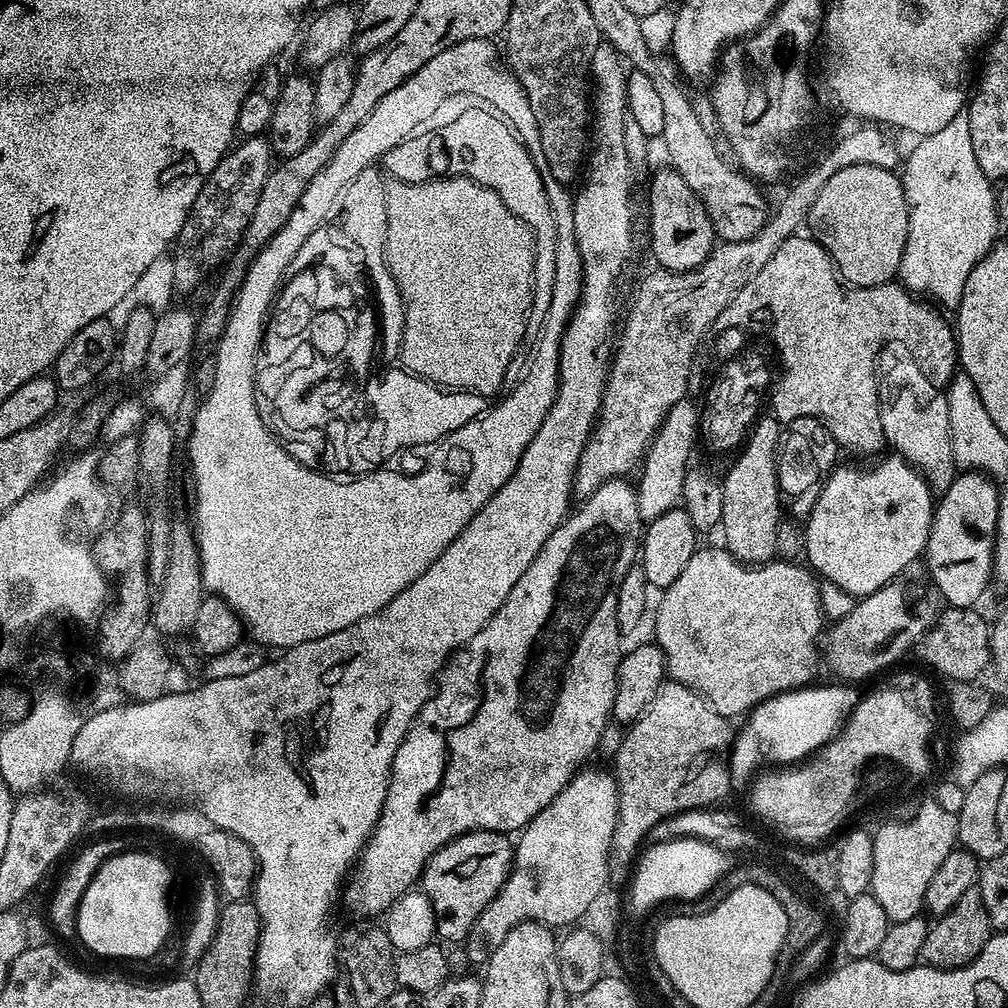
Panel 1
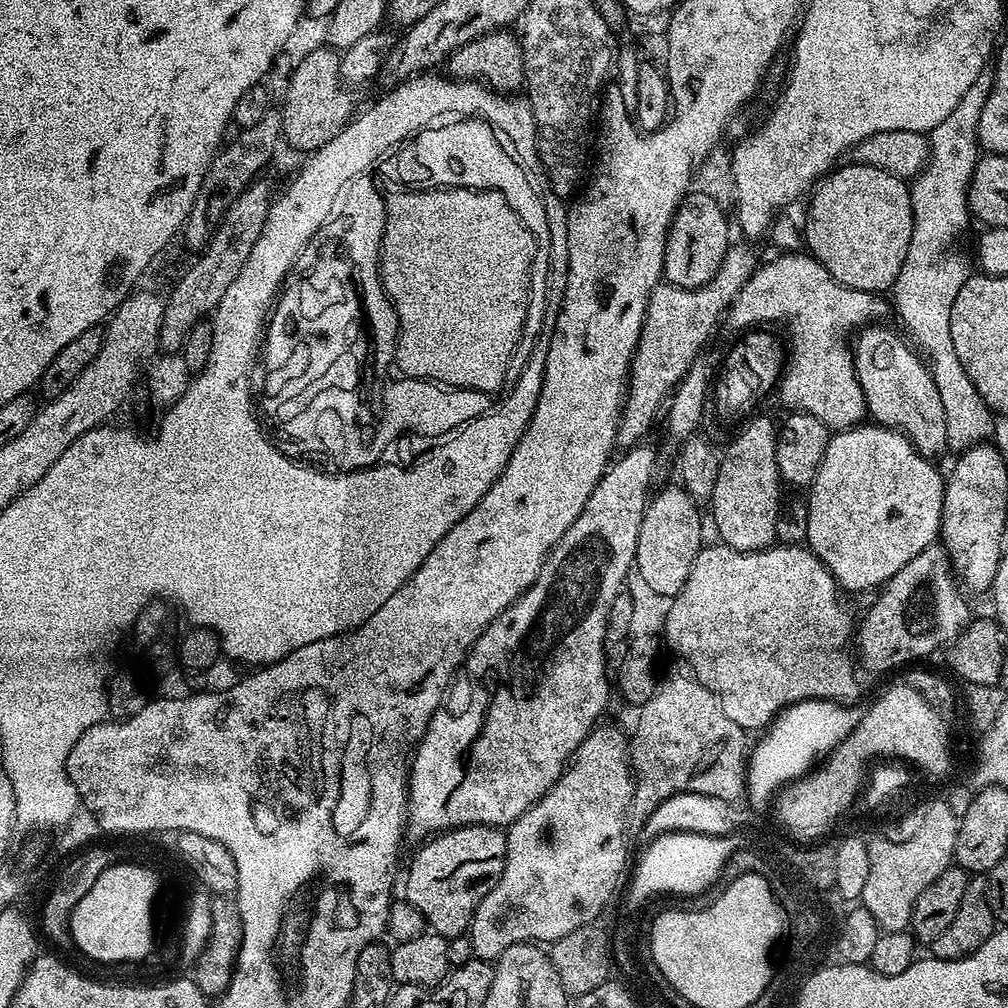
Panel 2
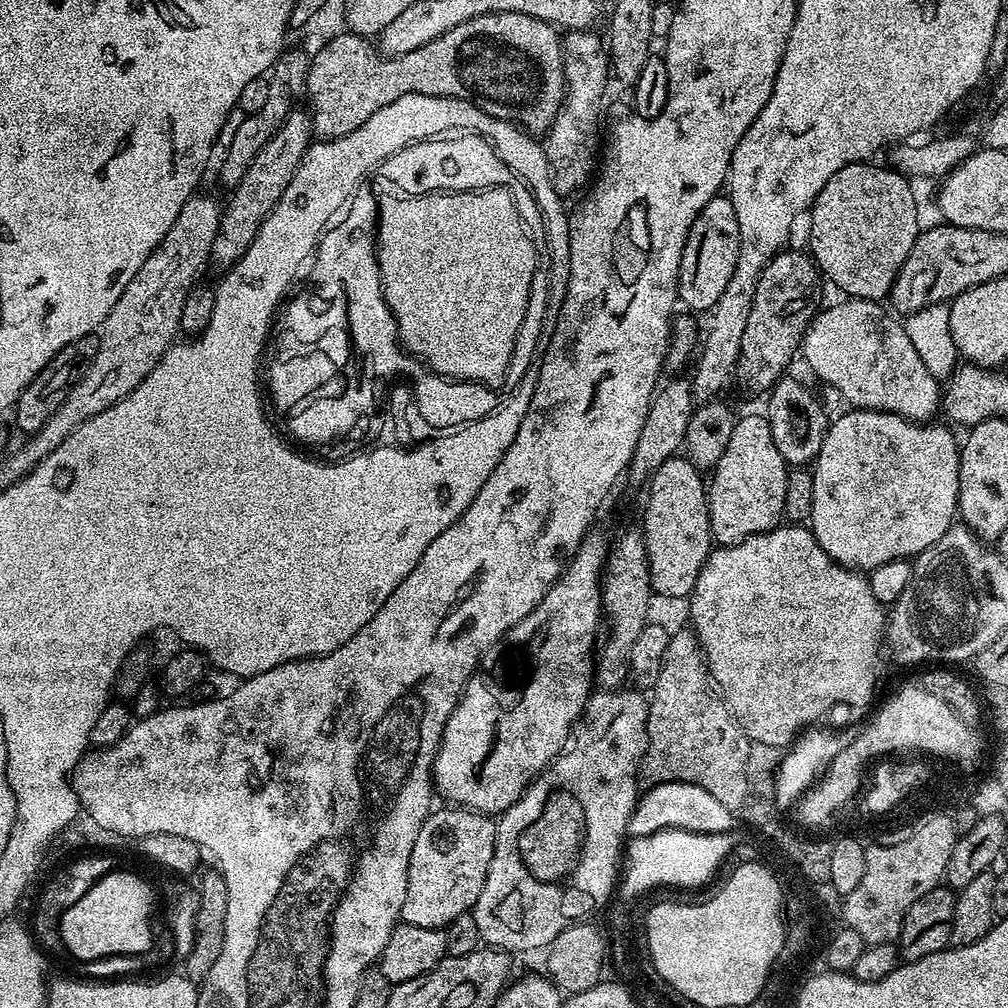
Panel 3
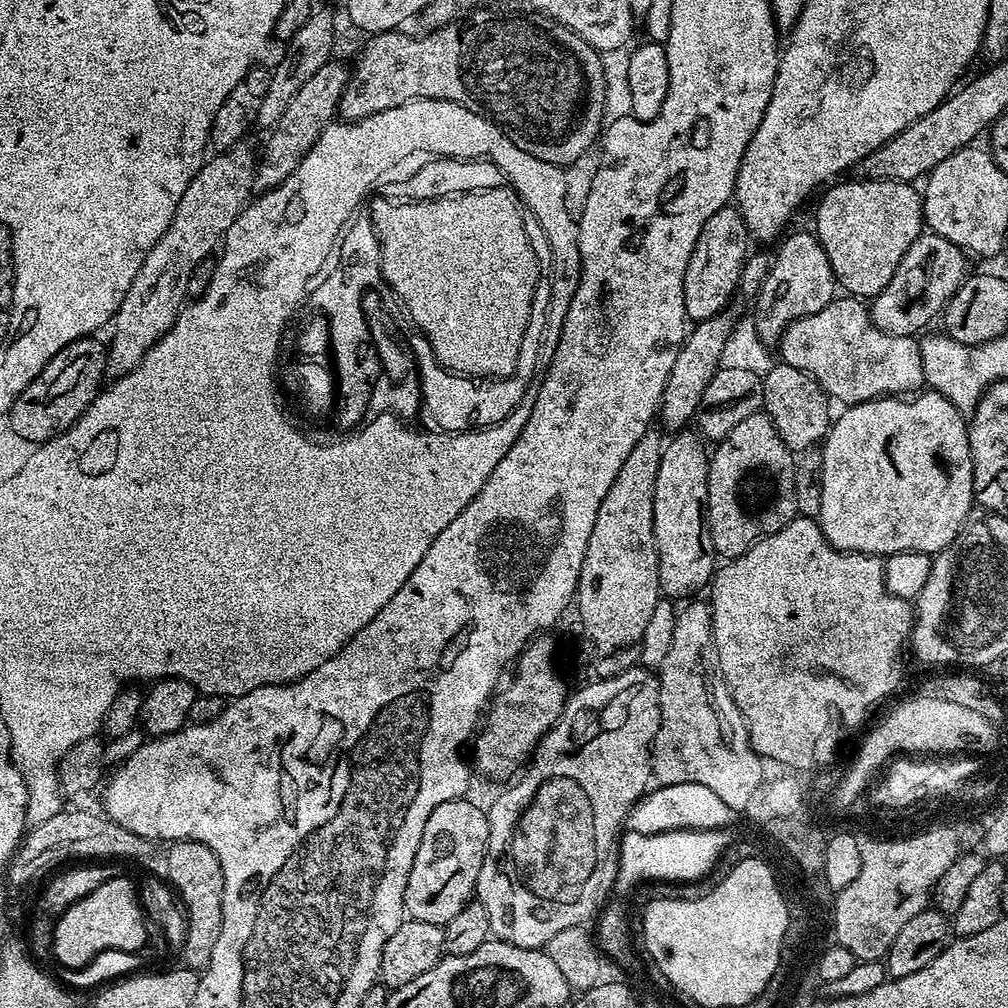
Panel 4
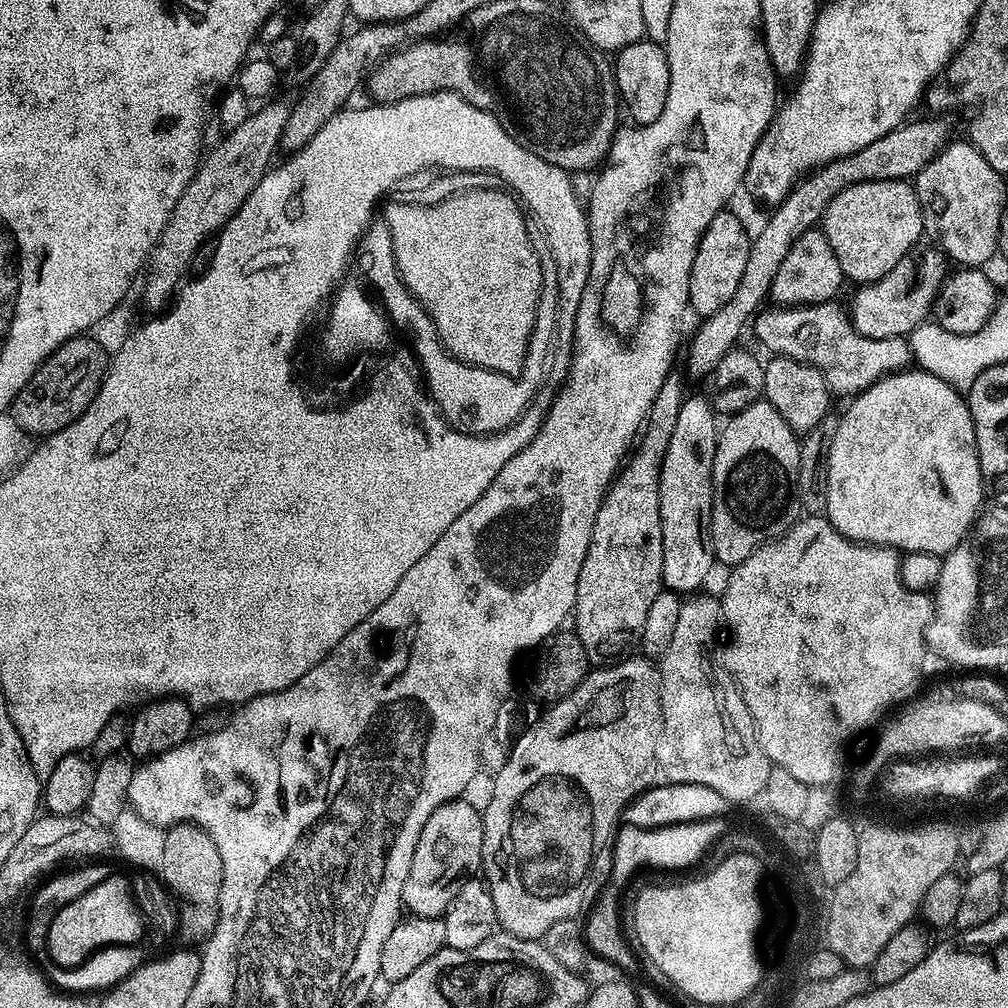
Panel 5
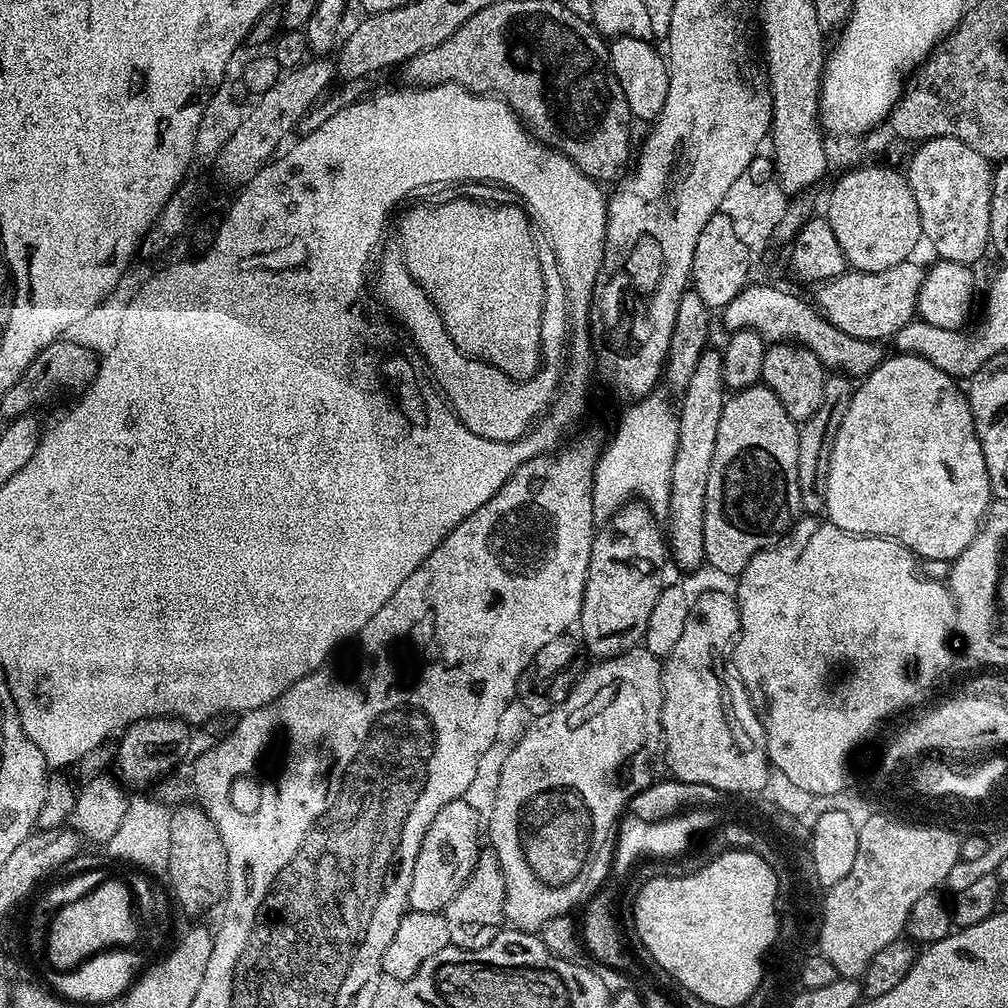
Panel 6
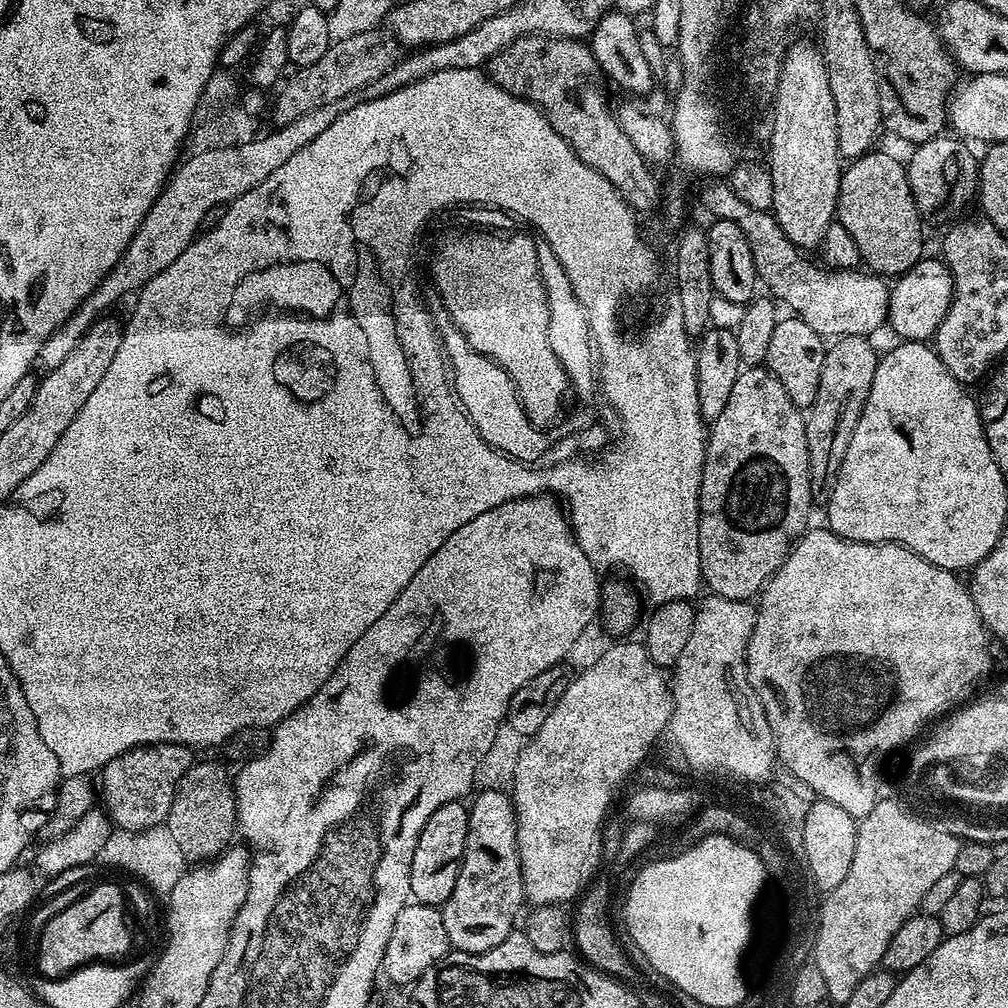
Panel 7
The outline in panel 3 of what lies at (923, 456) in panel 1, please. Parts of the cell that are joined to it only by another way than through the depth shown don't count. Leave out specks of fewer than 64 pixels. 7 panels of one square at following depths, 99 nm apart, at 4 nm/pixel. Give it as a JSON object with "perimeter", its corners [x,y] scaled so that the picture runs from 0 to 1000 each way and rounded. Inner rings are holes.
{"perimeter":[[[848,296],[834,299],[818,310],[811,309],[798,328],[794,349],[803,367],[815,380],[830,385],[846,406],[885,409],[896,417],[924,418],[935,405],[935,381],[911,355],[896,320],[880,305],[877,307],[876,301]]]}

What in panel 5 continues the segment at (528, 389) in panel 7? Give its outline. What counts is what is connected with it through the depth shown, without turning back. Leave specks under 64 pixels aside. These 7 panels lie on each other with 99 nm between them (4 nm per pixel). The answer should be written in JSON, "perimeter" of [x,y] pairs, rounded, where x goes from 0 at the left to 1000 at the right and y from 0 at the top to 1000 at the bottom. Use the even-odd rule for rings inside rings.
{"perimeter":[[[456,188],[450,194],[442,194],[439,198],[420,200],[418,202],[394,202],[385,200],[380,203],[379,217],[385,223],[387,236],[391,240],[391,256],[401,282],[415,296],[415,300],[427,312],[431,323],[437,332],[437,338],[441,346],[454,354],[458,360],[469,361],[479,365],[481,370],[493,373],[515,374],[520,367],[522,351],[528,338],[528,328],[532,322],[532,309],[536,299],[536,285],[538,284],[538,268],[536,267],[536,250],[528,243],[524,235],[524,222],[512,203],[512,198],[503,189],[497,188]]]}

